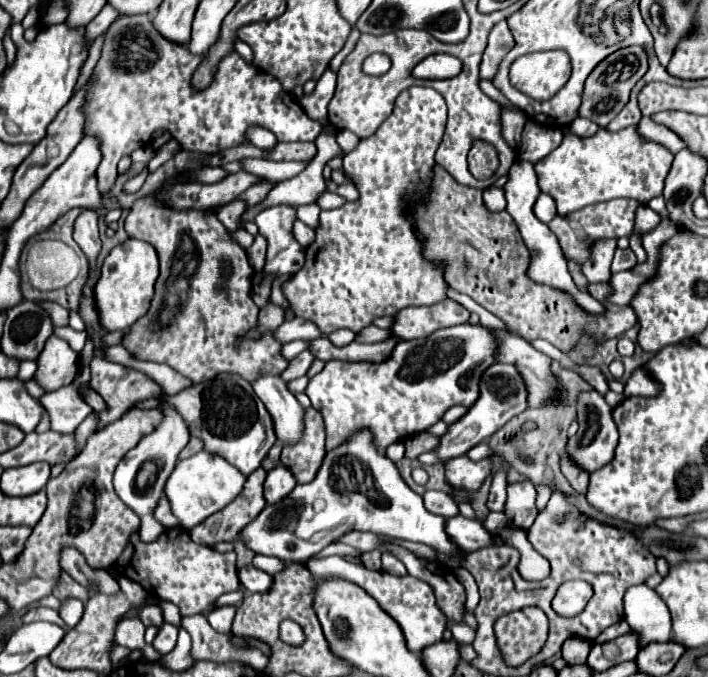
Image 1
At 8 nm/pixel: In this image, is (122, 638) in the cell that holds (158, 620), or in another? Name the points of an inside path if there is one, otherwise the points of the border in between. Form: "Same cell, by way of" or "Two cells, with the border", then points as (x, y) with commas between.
Two cells, with the border (125, 617), (132, 617), (138, 614), (139, 617), (141, 617), (142, 622), (147, 627)

